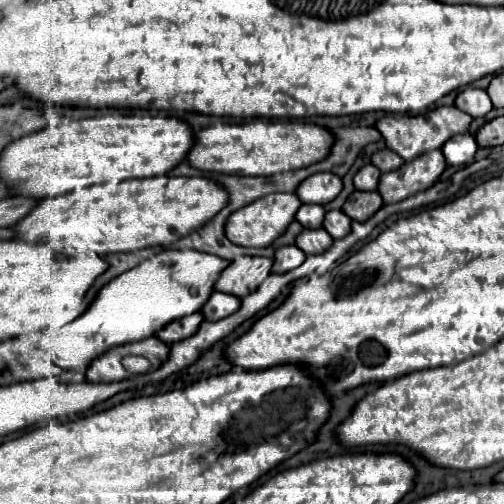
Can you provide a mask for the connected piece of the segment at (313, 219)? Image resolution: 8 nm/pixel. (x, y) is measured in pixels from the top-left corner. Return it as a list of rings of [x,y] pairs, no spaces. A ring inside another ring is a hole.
[[[302,204],[300,210],[296,212],[296,220],[304,228],[320,228],[322,222],[324,222],[324,216],[326,216],[324,206],[308,206],[308,204]]]

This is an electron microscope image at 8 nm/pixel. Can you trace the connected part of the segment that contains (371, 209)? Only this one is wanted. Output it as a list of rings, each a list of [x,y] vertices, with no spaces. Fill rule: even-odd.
[[[354,190],[348,200],[344,202],[342,210],[346,216],[350,216],[352,220],[358,220],[358,222],[364,222],[368,220],[372,214],[376,214],[380,208],[384,206],[384,200],[380,198],[380,194],[376,190],[372,192],[360,192],[360,190]]]

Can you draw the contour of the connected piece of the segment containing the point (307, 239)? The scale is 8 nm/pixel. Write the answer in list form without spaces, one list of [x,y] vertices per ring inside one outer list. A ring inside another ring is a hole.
[[[320,228],[320,230],[302,230],[296,236],[294,242],[300,250],[304,250],[304,254],[322,254],[324,250],[330,248],[332,238]]]

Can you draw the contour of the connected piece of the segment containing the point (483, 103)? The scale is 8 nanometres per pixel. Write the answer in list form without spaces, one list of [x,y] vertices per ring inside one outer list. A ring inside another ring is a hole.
[[[466,88],[466,90],[462,90],[456,96],[456,106],[460,110],[464,110],[466,114],[474,116],[474,118],[484,116],[486,112],[492,110],[492,102],[490,102],[486,90],[480,90],[480,88]]]

